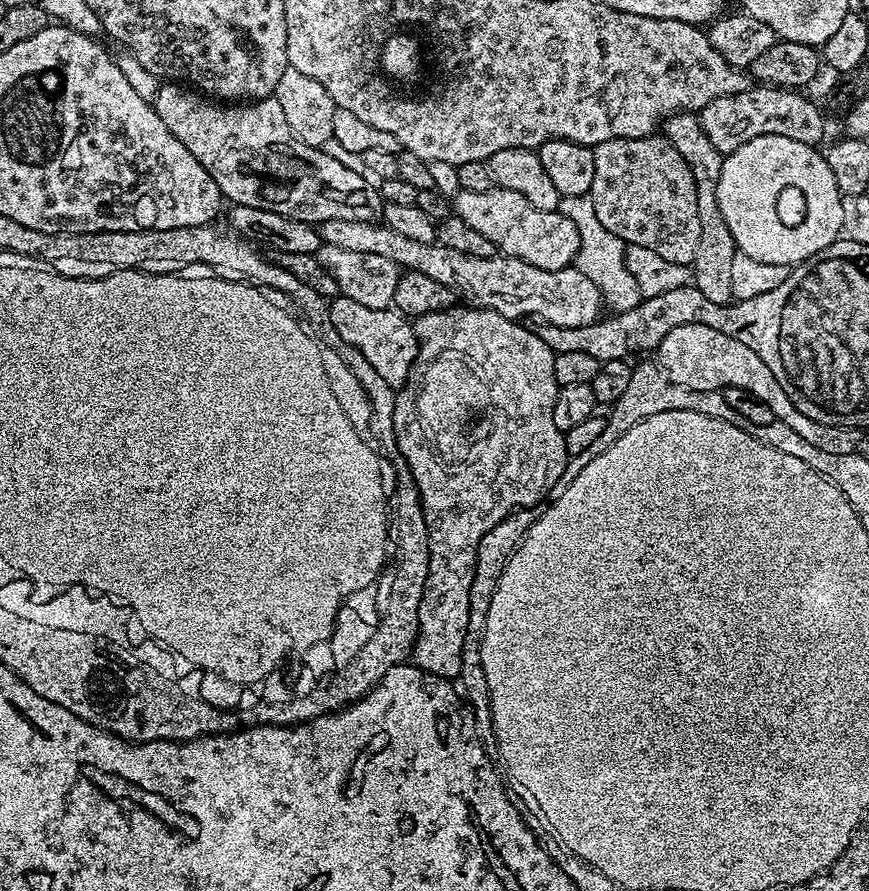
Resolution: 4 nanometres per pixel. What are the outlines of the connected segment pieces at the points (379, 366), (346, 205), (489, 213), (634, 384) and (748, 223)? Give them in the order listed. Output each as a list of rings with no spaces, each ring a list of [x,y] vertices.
[[[338,295],[331,297],[328,309],[336,336],[345,340],[354,350],[358,350],[378,370],[379,376],[394,390],[399,390],[408,383],[408,375],[416,360],[416,329],[409,317],[400,315],[392,308],[370,310],[370,306],[362,306],[362,302],[354,302],[354,298]]]
[[[164,82],[158,90],[154,107],[166,130],[170,130],[170,134],[174,134],[174,138],[178,138],[178,142],[182,142],[182,146],[202,162],[225,201],[258,206],[258,210],[274,210],[274,214],[286,214],[286,218],[298,218],[313,226],[319,226],[330,218],[376,222],[383,217],[385,202],[379,187],[364,172],[350,170],[342,166],[336,156],[326,154],[323,148],[306,146],[306,142],[298,139],[290,126],[286,126],[286,114],[275,95],[265,96],[262,100],[227,104],[213,102],[183,83]]]
[[[492,187],[490,190],[460,189],[454,197],[454,212],[473,230],[479,230],[485,238],[494,242],[497,253],[513,256],[538,266],[538,270],[562,270],[575,261],[580,249],[578,228],[559,210],[538,210],[522,194],[514,190]]]
[[[644,358],[641,360],[644,361],[633,367],[630,382],[626,385],[622,398],[618,398],[618,402],[611,405],[609,412],[612,413],[607,413],[602,434],[598,434],[598,439],[591,446],[586,446],[586,450],[582,450],[582,454],[569,456],[566,470],[562,470],[562,478],[558,478],[556,483],[557,489],[567,488],[570,482],[574,482],[574,478],[578,478],[578,474],[583,468],[590,466],[590,462],[594,462],[594,458],[598,458],[598,454],[602,454],[607,448],[614,446],[614,442],[618,442],[618,438],[622,434],[626,434],[626,430],[630,430],[630,426],[650,418],[650,414],[666,414],[666,410],[690,410],[698,414],[706,414],[710,418],[718,418],[722,422],[737,423],[738,418],[734,414],[734,410],[730,410],[730,406],[726,406],[723,391],[690,390],[686,386],[678,386],[678,382],[674,382],[667,376],[655,359]]]
[[[759,136],[742,146],[738,150],[727,153],[724,157],[722,174],[718,178],[718,208],[722,210],[722,218],[726,218],[726,226],[730,226],[730,234],[734,234],[736,251],[742,255],[748,255],[757,262],[776,263],[776,202],[778,202],[778,160],[817,160],[821,153],[811,144],[794,142],[794,138],[782,138],[781,136]]]

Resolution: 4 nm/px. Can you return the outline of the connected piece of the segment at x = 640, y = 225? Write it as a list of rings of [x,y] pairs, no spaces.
[[[660,134],[642,138],[614,138],[595,145],[592,148],[592,153],[594,154],[594,182],[590,195],[594,202],[594,214],[598,214],[598,222],[602,222],[602,226],[606,226],[606,230],[610,230],[610,234],[622,238],[625,245],[646,246],[646,250],[654,250],[654,254],[659,254],[670,262],[692,265],[694,250],[698,250],[698,194],[694,186],[694,174],[690,174],[690,166],[686,166],[686,158],[682,158],[682,154],[678,154],[678,150],[674,150],[671,142]]]

